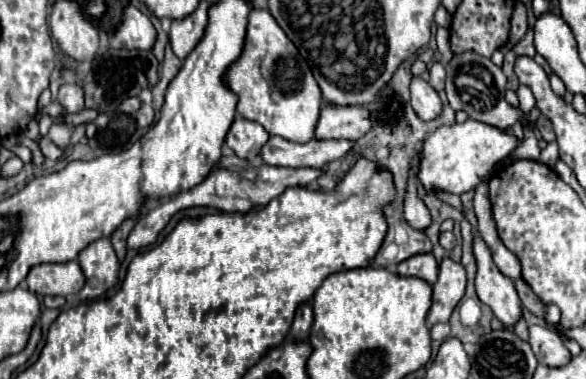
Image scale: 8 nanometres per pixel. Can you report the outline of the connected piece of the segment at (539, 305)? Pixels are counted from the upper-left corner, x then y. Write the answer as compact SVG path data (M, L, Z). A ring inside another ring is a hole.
M523 279L515 281L515 287L517 287L517 293L519 293L519 299L521 299L523 307L527 311L531 311L535 317L545 319L545 317L541 317L545 313L545 303L539 297L535 297L535 293L531 293L531 287Z

